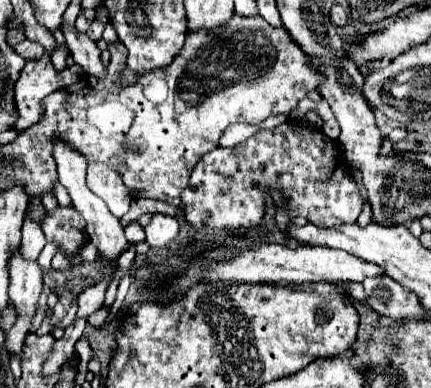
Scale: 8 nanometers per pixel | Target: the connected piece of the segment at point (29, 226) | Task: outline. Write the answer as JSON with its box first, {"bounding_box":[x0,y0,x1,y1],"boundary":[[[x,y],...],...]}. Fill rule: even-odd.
{"bounding_box":[21,217,45,261],"boundary":[[[25,217],[25,223],[23,223],[23,241],[21,241],[21,253],[25,259],[31,259],[35,261],[41,253],[41,249],[45,247],[45,235],[41,231],[41,225],[31,219],[31,217]]]}

